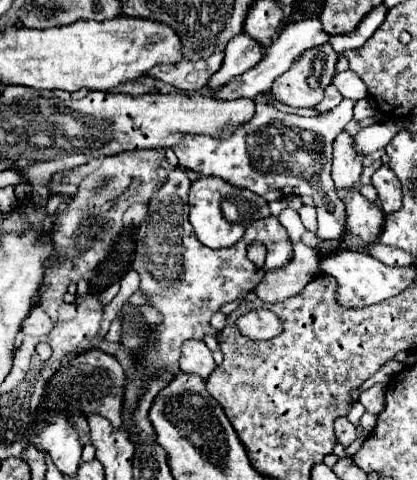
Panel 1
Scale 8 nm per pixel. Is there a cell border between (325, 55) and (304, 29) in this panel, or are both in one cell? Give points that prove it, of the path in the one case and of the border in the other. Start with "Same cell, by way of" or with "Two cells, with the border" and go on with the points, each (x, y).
Two cells, with the border (270, 92), (274, 81), (282, 73), (288, 71), (294, 59), (303, 55), (304, 51), (312, 49), (312, 47), (319, 47), (328, 43)

